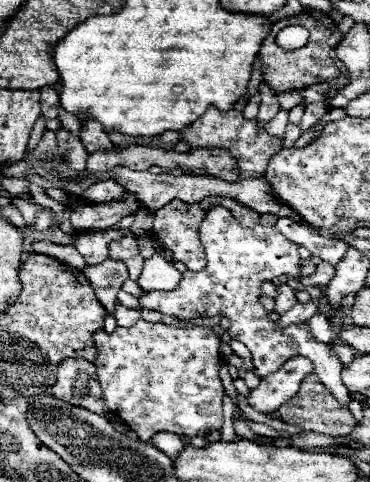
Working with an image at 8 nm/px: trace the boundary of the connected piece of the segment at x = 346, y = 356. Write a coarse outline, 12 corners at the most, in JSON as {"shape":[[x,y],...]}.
{"shape":[[348,344],[334,346],[344,366],[354,359],[354,348]]}

